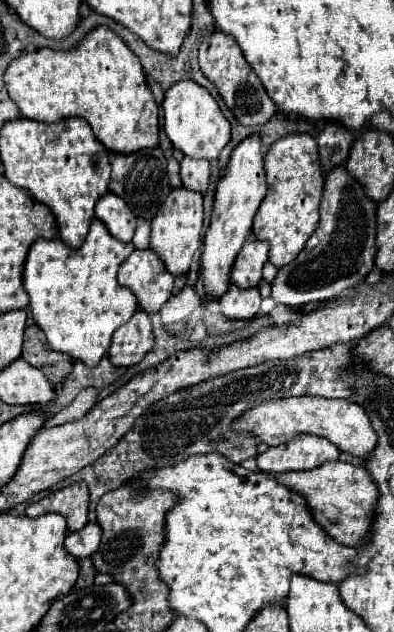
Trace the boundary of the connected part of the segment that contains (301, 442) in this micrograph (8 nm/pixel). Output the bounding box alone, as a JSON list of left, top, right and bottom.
[257,435,339,473]

